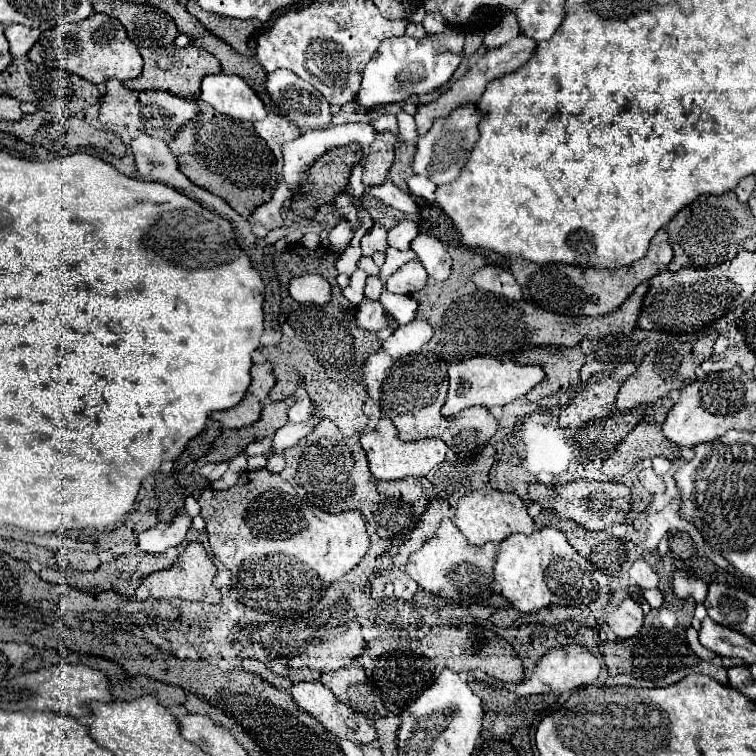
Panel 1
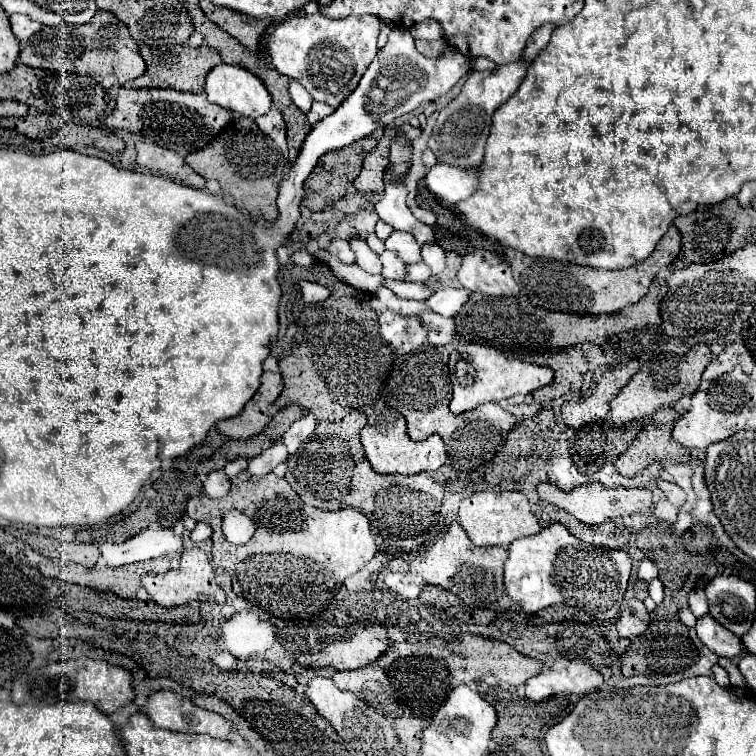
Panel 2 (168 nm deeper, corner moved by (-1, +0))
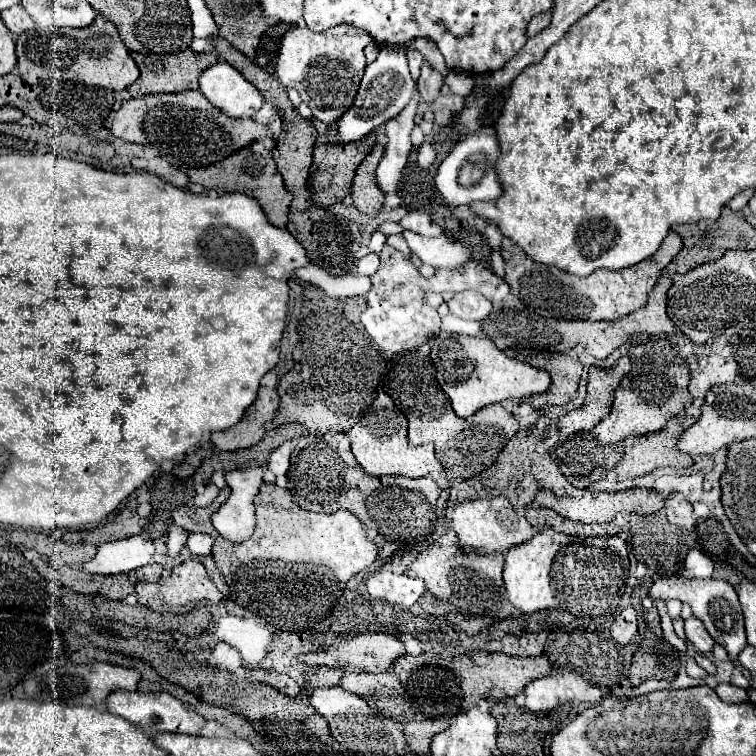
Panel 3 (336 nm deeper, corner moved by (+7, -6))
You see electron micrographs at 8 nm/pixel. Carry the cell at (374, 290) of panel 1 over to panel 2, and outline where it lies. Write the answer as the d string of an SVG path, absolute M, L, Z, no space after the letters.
M350 239L350 245L352 245L354 253L356 253L356 263L358 263L364 271L376 273L376 275L382 271L382 263L380 263L378 255L366 245L364 239Z

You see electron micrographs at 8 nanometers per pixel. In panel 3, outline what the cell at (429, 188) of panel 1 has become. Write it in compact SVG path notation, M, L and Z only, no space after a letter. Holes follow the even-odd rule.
M482 127L478 133L472 133L464 141L460 141L454 151L440 163L438 175L436 175L436 189L442 195L444 203L448 207L466 205L472 201L488 201L496 199L500 195L500 183L494 173L494 161L498 157L498 141L494 137L494 127ZM468 165L468 179L462 179L462 167Z

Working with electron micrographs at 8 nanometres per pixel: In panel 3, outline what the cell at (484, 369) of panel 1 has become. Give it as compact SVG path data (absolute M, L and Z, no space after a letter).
M442 333L440 337L434 337L432 341L428 341L426 345L428 347L446 347L444 355L450 355L450 361L456 363L458 369L464 369L462 373L458 373L458 379L450 379L450 381L444 379L444 383L442 383L442 391L450 399L450 405L452 405L452 399L464 399L468 409L480 409L480 407L490 405L490 403L500 403L504 399L522 399L522 397L528 397L534 393L544 393L550 387L550 375L548 373L544 373L542 369L536 369L528 363L520 363L512 357L506 357L506 353L502 349L498 349L488 337L466 337L466 335Z

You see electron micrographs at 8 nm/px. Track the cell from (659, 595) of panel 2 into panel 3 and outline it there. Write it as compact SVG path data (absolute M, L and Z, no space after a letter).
M682 575L662 577L662 579L658 579L650 587L648 597L654 603L660 601L660 599L662 601L666 601L666 599L680 599L682 603L688 603L692 607L694 615L706 625L706 629L712 635L712 639L716 643L724 645L724 649L730 653L732 661L748 645L746 643L746 635L744 635L744 615L742 615L742 607L738 603L738 593L726 581L720 581L720 579L684 579Z

